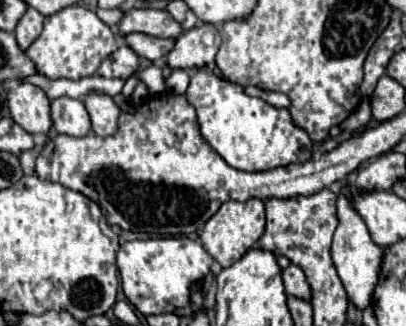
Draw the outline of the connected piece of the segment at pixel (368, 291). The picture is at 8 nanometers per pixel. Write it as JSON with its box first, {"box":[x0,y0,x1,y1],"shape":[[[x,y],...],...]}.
{"box":[331,188,383,310],"shape":[[[343,188],[337,200],[337,214],[339,214],[339,226],[335,230],[333,236],[333,246],[331,246],[331,256],[337,268],[337,274],[345,286],[347,298],[351,304],[355,304],[357,308],[365,310],[371,304],[371,296],[373,290],[377,286],[377,274],[379,274],[379,264],[381,264],[381,256],[383,256],[383,248],[377,246],[371,236],[369,230],[365,226],[365,222],[361,220],[361,216],[351,208],[349,204],[349,188]]]}

